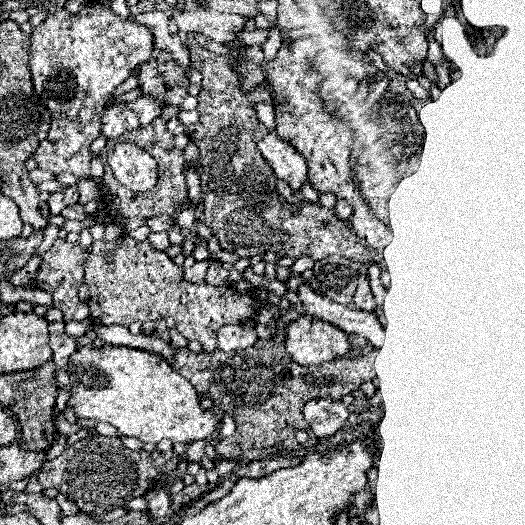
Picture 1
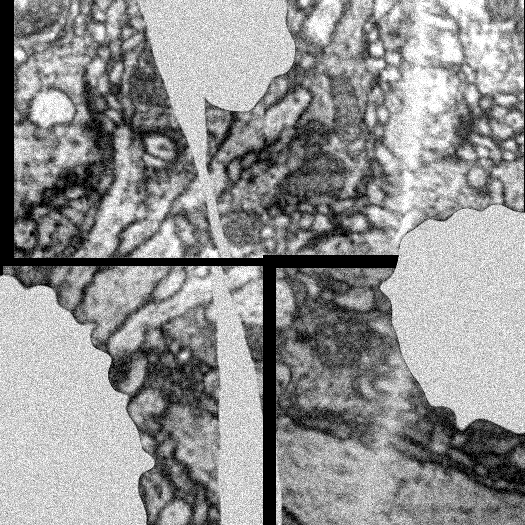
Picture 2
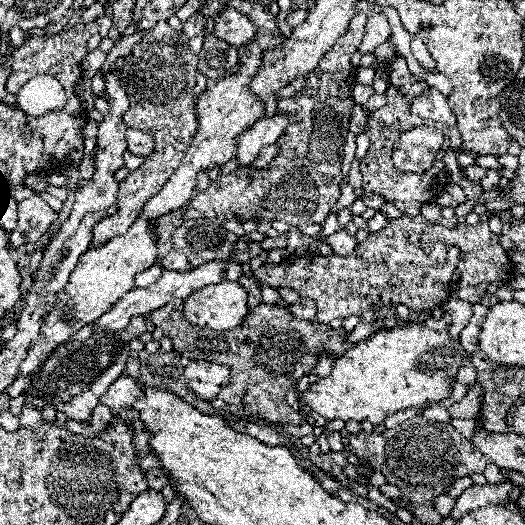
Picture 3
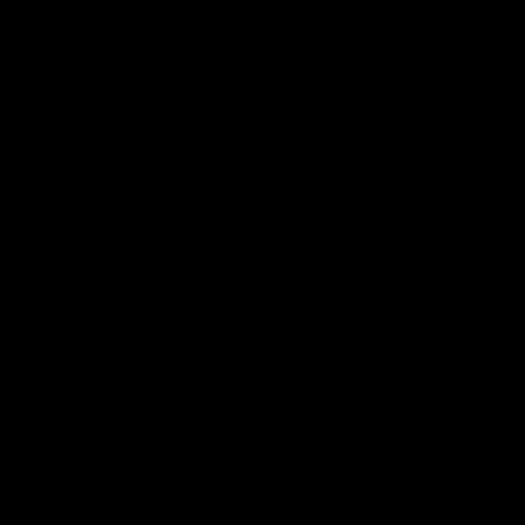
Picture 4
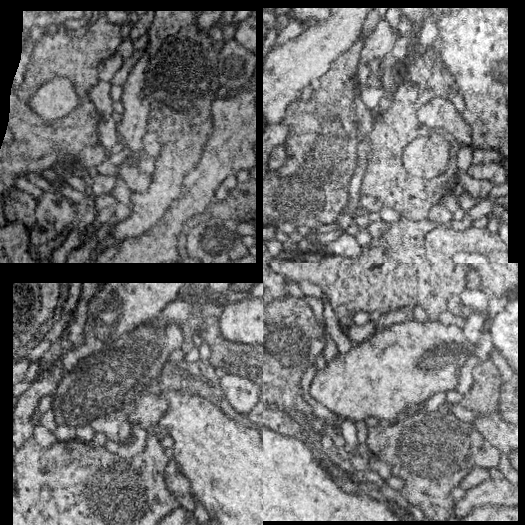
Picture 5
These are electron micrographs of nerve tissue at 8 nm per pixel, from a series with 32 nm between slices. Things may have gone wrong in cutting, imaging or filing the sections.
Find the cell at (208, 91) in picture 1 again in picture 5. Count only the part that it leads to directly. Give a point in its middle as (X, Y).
(311, 189)

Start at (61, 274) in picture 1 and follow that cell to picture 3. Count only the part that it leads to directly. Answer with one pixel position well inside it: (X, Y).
(484, 260)

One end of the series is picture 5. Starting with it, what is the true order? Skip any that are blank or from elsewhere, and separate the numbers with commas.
5, 3, 2, 1

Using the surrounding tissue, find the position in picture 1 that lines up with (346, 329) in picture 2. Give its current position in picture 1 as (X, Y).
(244, 368)

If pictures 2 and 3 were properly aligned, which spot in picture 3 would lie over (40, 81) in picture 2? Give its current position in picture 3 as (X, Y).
(37, 65)

